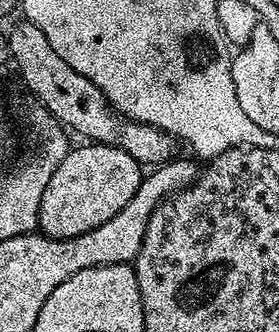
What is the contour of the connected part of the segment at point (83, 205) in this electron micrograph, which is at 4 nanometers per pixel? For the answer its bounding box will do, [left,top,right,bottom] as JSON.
[38,142,142,239]

